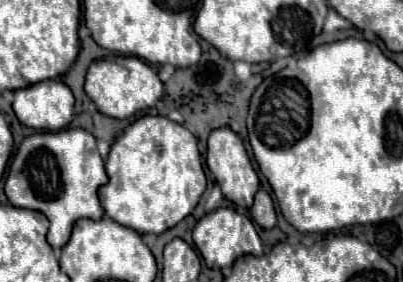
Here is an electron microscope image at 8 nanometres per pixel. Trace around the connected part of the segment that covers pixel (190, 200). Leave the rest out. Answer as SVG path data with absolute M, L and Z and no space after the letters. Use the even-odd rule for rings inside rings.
M144 116L124 130L106 160L108 184L100 188L100 202L108 218L138 234L162 234L184 220L206 190L206 174L196 138L164 116Z

